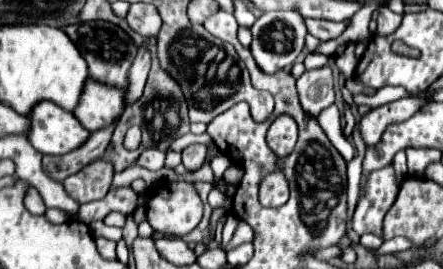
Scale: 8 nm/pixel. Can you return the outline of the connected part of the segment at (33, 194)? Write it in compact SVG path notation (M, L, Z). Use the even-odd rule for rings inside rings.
M29 189L27 197L25 197L25 207L33 213L33 215L43 215L45 213L45 203L41 201L41 195L37 193L37 189Z

